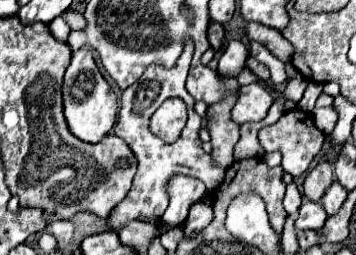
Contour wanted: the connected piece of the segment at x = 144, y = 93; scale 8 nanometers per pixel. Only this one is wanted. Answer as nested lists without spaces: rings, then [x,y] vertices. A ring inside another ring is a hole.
[[[185,38],[183,44],[183,52],[179,56],[179,60],[175,62],[173,68],[165,68],[161,64],[151,64],[143,76],[139,78],[139,82],[131,84],[127,90],[123,90],[121,94],[121,102],[119,102],[119,114],[117,114],[117,126],[115,126],[115,134],[119,138],[123,138],[129,148],[135,152],[137,160],[139,160],[139,170],[135,174],[133,186],[129,190],[129,194],[125,196],[125,200],[113,210],[109,224],[113,230],[119,230],[127,220],[139,220],[141,216],[155,216],[161,218],[163,212],[167,210],[169,204],[169,192],[167,192],[167,182],[171,176],[183,174],[183,176],[195,176],[199,178],[207,190],[217,190],[219,184],[223,182],[223,174],[225,168],[213,164],[211,156],[201,148],[201,140],[199,140],[199,130],[201,130],[201,116],[193,110],[195,100],[191,98],[191,94],[187,94],[185,90],[185,80],[187,80],[187,70],[191,64],[191,56],[193,56],[193,42],[191,38]],[[161,96],[171,96],[171,98],[181,98],[187,104],[187,112],[189,112],[189,120],[187,126],[183,128],[179,140],[175,144],[167,144],[163,142],[159,136],[155,136],[149,128],[149,120],[153,116],[153,112],[161,106]]]

